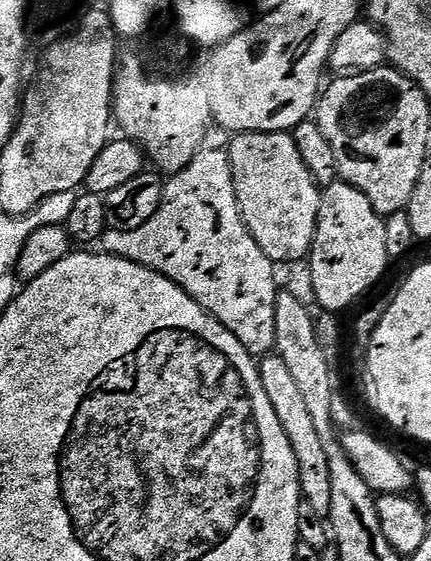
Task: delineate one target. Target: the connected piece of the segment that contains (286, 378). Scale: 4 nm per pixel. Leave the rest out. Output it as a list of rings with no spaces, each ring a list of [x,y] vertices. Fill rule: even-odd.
[[[270,352],[260,359],[259,369],[263,380],[263,392],[267,392],[267,400],[271,400],[271,408],[275,408],[275,416],[279,416],[279,424],[283,424],[283,432],[287,432],[287,440],[295,452],[295,460],[299,464],[299,484],[304,505],[312,513],[328,519],[331,508],[331,467],[327,465],[327,452],[323,452],[323,440],[319,440],[319,432],[315,432],[315,423],[311,420],[311,411],[299,392],[298,381],[291,376],[287,364],[276,352]]]

